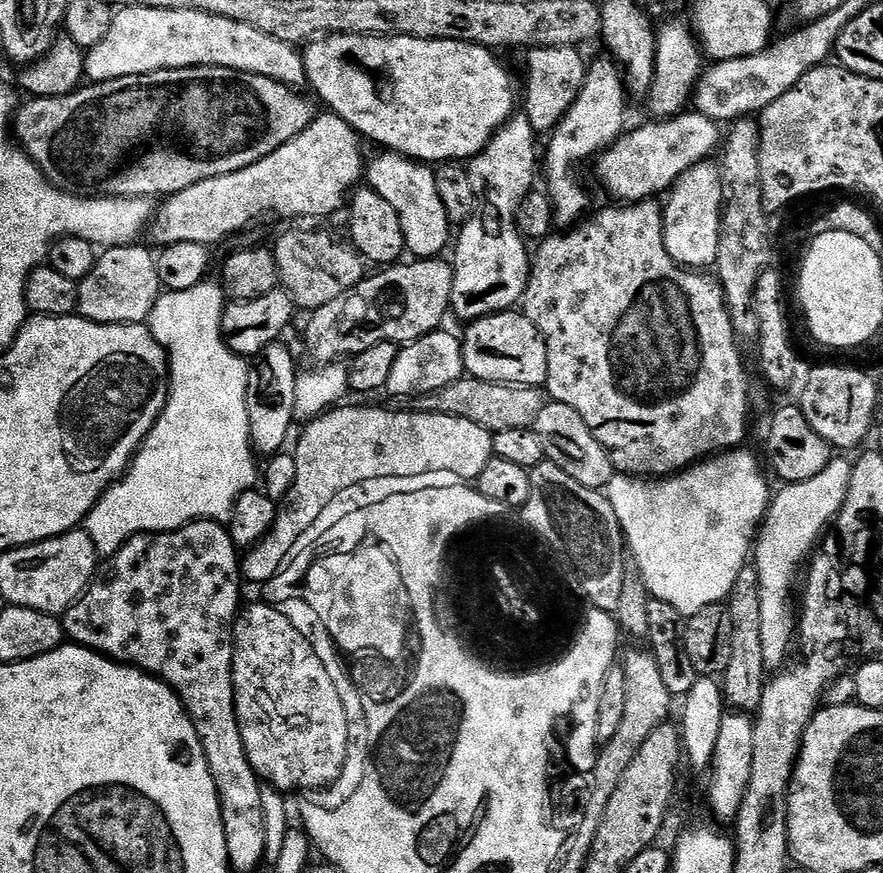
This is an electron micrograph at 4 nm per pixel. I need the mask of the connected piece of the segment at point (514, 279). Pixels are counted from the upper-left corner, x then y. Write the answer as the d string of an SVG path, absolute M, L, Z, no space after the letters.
M523 114L513 115L512 119L504 125L503 128L497 132L496 137L479 152L477 156L472 157L467 161L466 171L470 182L474 186L474 194L476 195L476 209L469 220L459 229L460 237L455 237L454 248L456 244L456 260L454 259L454 267L452 269L452 307L450 309L451 315L457 316L458 319L464 320L463 322L471 322L474 320L481 320L487 316L493 316L499 312L507 312L515 309L517 305L524 299L524 288L528 285L528 274L530 271L530 248L526 243L525 237L520 235L520 231L516 228L516 206L523 202L528 197L529 192L533 191L534 184L532 184L532 171L537 171L538 168L538 152L536 156L536 140L538 140L538 133L536 133L530 126L530 122L524 117Z

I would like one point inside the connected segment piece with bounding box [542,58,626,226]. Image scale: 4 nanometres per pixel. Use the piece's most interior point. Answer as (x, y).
(596, 120)

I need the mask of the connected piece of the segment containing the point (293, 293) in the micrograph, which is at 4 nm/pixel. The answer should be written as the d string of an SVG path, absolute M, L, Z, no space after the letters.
M288 232L277 238L274 251L280 288L291 296L297 309L315 310L326 306L326 302L334 302L334 298L349 292L364 279L365 261L359 252L344 244L335 244L324 232Z

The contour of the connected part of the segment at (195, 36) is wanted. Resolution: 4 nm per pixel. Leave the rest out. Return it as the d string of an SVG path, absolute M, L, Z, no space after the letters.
M120 8L112 17L106 36L84 58L84 75L101 84L163 68L218 66L280 81L288 87L307 85L303 55L291 44L269 38L258 30L228 18L218 18L198 10L169 8Z

